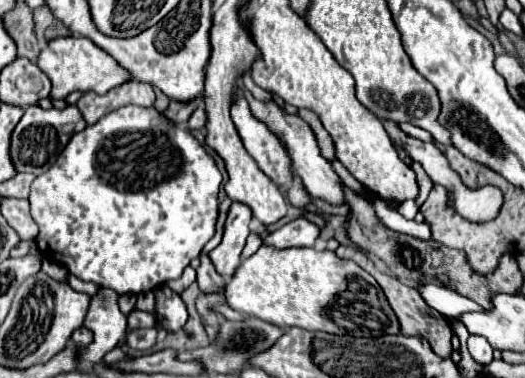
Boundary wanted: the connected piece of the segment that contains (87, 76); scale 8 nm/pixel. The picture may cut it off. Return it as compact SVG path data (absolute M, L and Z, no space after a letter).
M56 37L48 41L48 47L40 51L36 65L50 77L52 81L52 99L66 99L72 91L96 91L96 93L108 93L110 89L126 83L130 75L122 71L122 67L110 59L100 47L96 47L86 37Z

